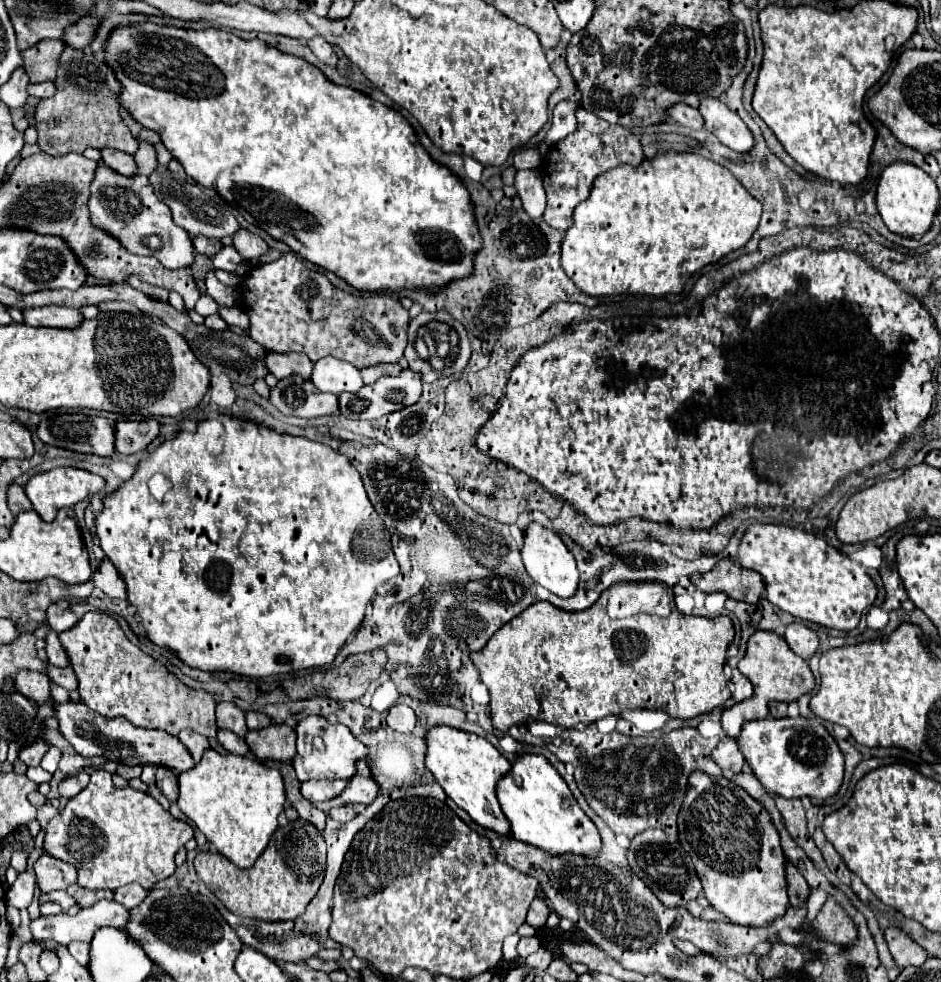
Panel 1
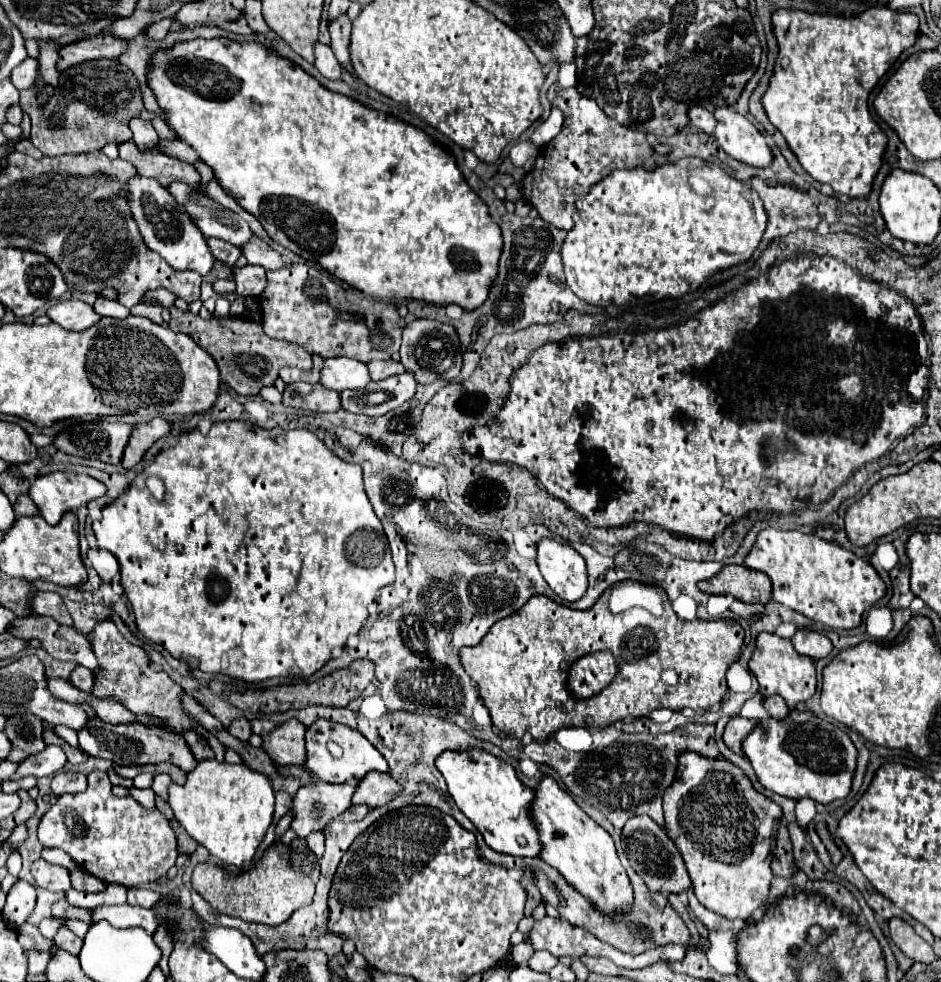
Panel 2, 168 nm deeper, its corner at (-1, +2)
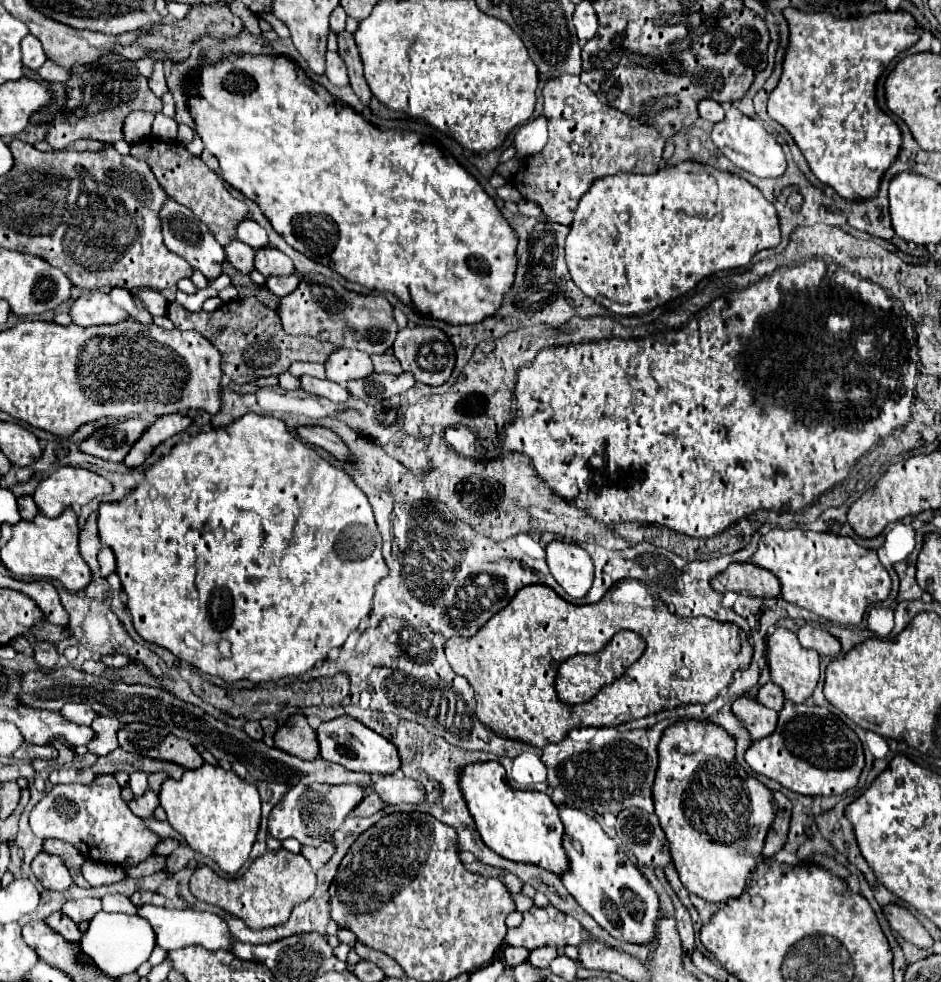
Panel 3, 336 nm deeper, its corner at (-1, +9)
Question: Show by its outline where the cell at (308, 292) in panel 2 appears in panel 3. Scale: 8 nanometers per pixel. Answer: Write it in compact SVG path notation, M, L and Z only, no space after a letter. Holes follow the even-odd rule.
M308 274L302 278L300 286L280 300L278 314L282 316L282 326L288 334L304 334L316 340L332 342L342 348L362 350L366 354L384 354L398 332L396 320L392 316L390 302L380 294L358 294L340 286L338 280L326 278L322 274Z

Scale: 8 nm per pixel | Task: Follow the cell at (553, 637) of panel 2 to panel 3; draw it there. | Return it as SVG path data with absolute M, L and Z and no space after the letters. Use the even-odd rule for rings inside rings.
M544 584L520 588L516 596L510 600L510 604L500 612L496 612L476 636L472 638L454 636L444 644L444 652L452 670L458 676L464 676L474 688L476 704L478 704L476 708L478 720L482 720L482 724L492 728L496 734L538 748L552 742L562 742L568 736L568 732L574 728L620 726L634 718L644 718L648 714L656 714L666 708L676 708L686 704L706 704L714 700L718 692L730 684L736 670L748 668L752 660L752 644L736 624L724 624L704 616L680 620L678 616L670 614L670 610L662 602L656 602L654 608L626 608L622 604L612 602L608 594L596 604L578 606L566 602L552 588ZM618 630L634 630L642 634L646 640L646 652L624 674L626 681L630 682L632 678L632 682L626 684L624 678L620 678L614 684L604 686L598 692L598 696L594 696L586 704L568 706L560 702L554 688L558 666L568 656L600 652Z

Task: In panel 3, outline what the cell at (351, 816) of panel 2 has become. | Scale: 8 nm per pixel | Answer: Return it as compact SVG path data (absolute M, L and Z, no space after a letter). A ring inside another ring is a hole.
M368 790L368 794L362 800L362 804L358 804L358 808L354 808L354 814L356 816L372 816L372 814L380 812L386 806L388 804L384 800L380 800L380 796L374 790Z

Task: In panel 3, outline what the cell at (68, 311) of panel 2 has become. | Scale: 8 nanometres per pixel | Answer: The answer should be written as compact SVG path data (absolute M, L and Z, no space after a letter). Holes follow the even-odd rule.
M84 292L72 306L70 316L78 326L100 326L100 324L120 324L130 318L130 314L116 306L106 292Z

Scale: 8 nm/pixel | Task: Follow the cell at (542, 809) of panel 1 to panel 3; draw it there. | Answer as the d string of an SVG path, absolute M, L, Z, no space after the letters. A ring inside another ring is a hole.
M560 808L566 828L564 848L570 854L570 876L564 886L570 896L616 940L632 944L654 944L656 922L660 918L660 898L644 874L618 852L616 842L604 834L600 824L576 808Z

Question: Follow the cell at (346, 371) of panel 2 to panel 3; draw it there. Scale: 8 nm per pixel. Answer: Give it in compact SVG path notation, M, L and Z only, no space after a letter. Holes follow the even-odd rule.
M340 348L338 352L332 352L326 360L326 378L338 382L340 386L346 386L346 382L350 380L366 378L372 372L372 360L366 352Z

